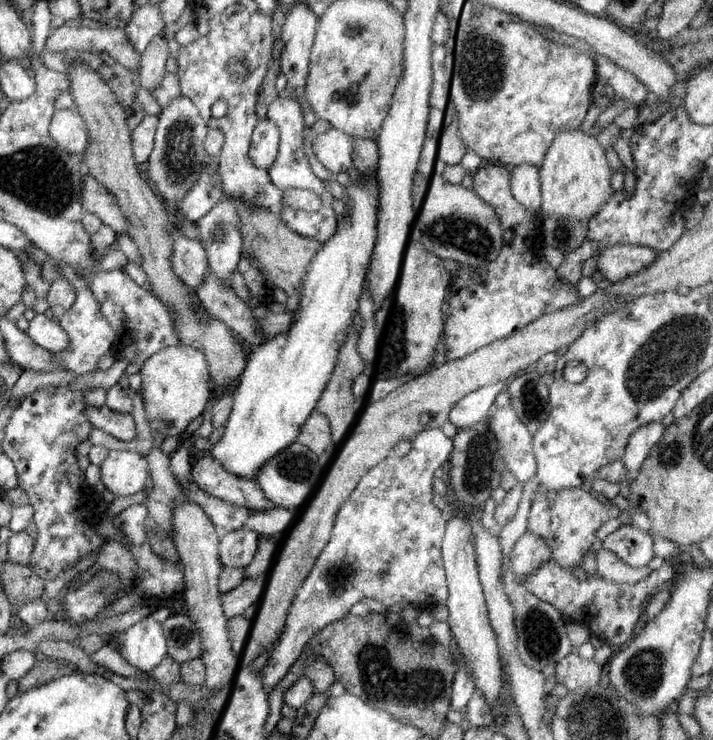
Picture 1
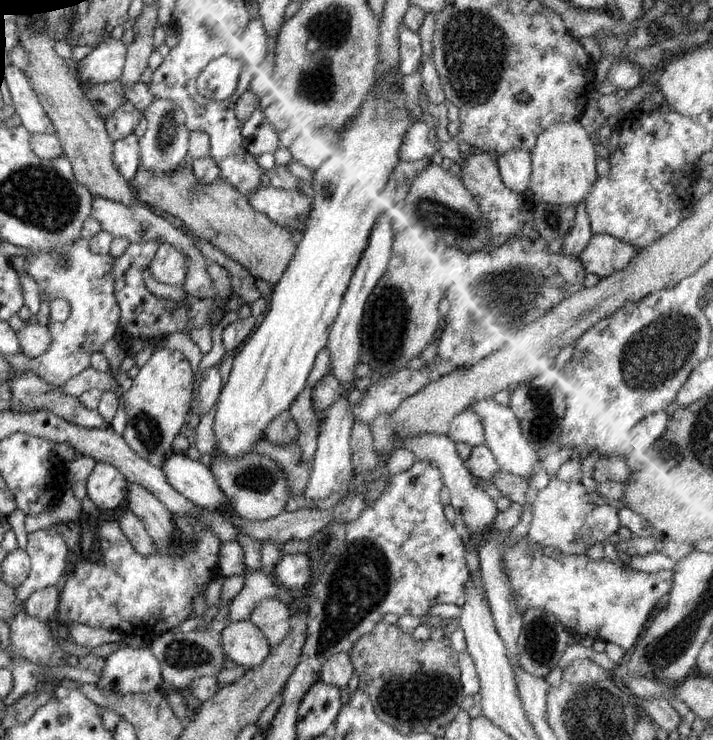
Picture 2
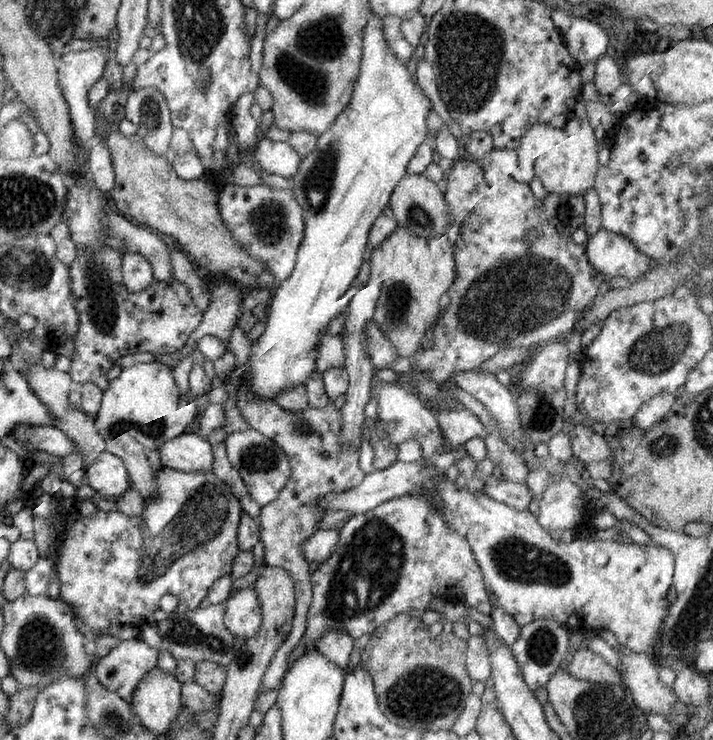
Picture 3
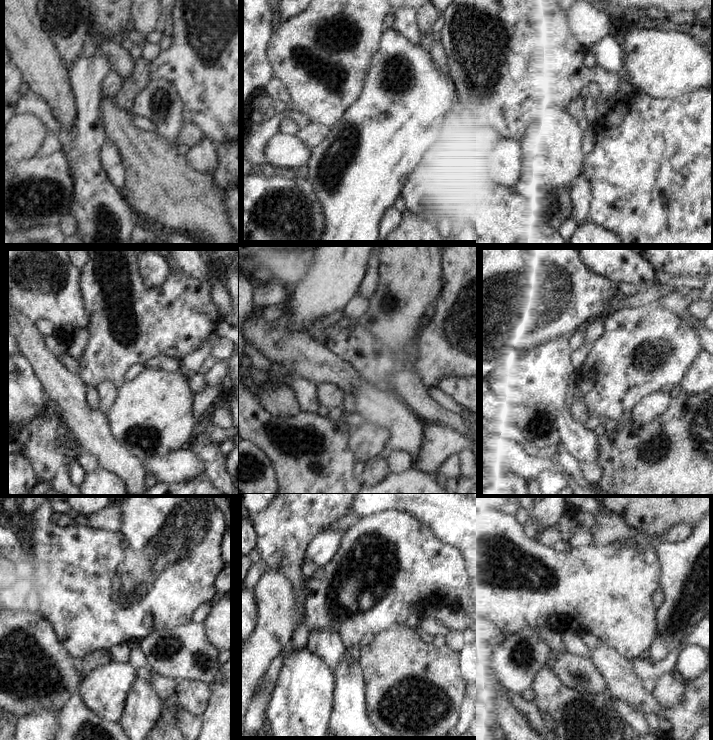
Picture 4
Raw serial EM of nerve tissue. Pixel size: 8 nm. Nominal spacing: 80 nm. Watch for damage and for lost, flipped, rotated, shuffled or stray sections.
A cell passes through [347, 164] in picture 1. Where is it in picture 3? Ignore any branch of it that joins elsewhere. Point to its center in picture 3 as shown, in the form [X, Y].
[277, 158]

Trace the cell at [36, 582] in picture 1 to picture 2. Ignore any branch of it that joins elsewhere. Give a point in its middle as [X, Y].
[1, 602]

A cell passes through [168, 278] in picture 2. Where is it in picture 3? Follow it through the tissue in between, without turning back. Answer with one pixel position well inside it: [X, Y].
[138, 274]

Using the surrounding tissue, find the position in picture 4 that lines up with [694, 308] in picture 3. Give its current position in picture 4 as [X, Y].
[693, 311]

